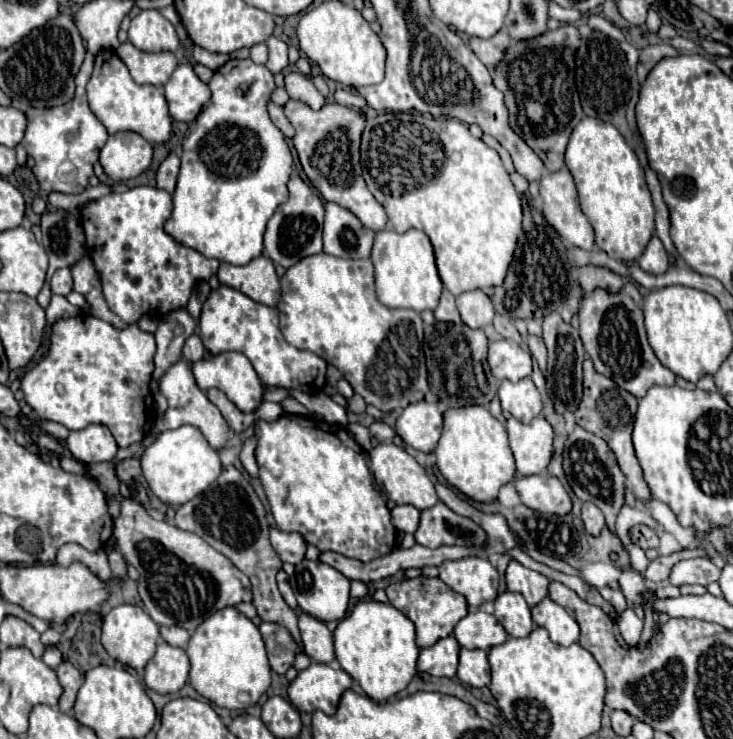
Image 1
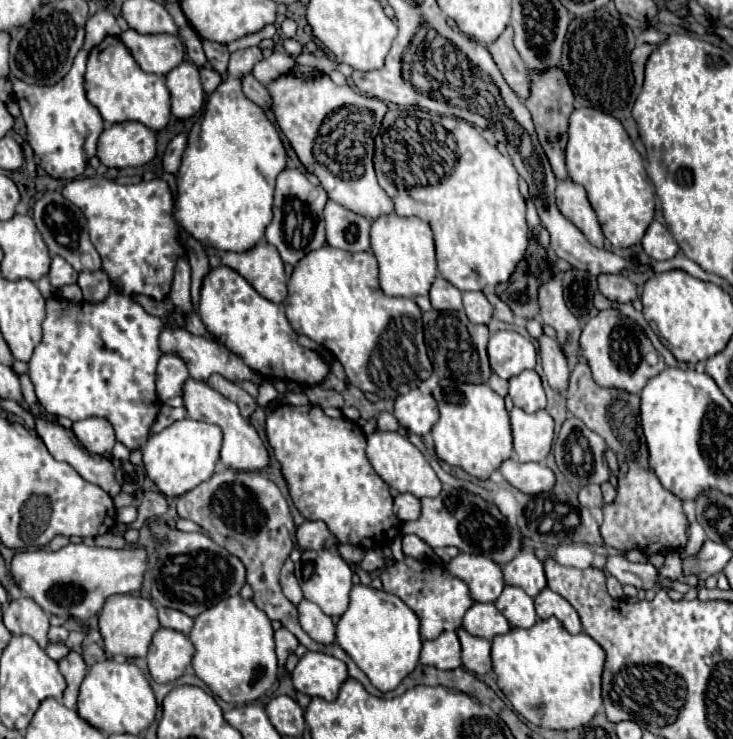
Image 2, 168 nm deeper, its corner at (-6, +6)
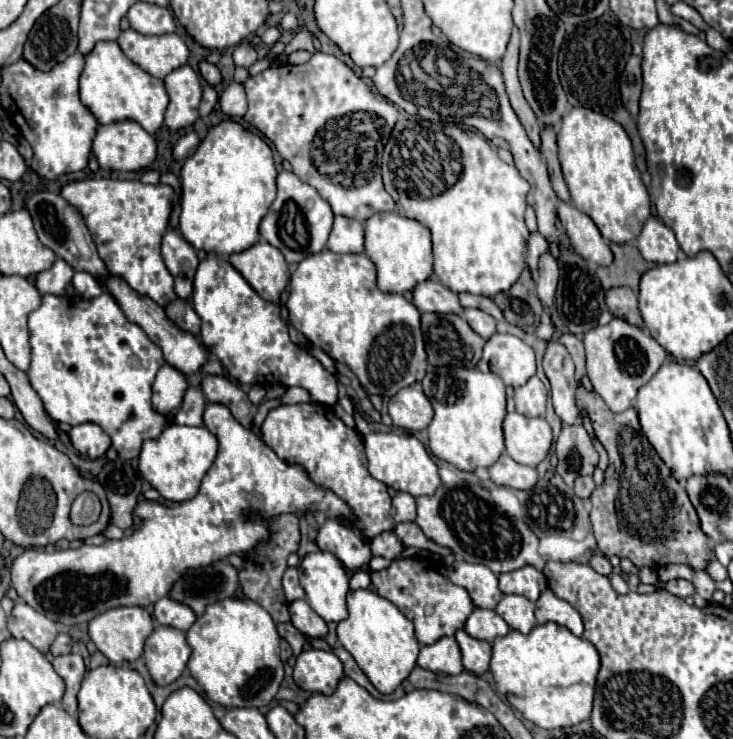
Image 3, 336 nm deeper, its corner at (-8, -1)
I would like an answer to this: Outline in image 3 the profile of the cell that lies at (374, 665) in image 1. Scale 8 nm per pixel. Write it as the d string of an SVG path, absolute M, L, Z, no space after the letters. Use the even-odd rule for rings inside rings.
M369 589L349 591L347 607L349 617L337 625L339 643L353 655L379 693L393 693L417 665L419 643L413 633L413 623L391 601Z

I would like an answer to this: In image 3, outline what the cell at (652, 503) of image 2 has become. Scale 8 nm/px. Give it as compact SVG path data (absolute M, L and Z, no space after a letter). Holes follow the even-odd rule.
M577 383L577 407L587 411L589 419L593 423L593 429L597 433L597 439L607 449L609 463L611 463L609 469L605 471L603 487L597 487L591 495L591 525L593 525L593 533L595 533L599 549L607 557L611 557L611 555L617 555L621 559L627 557L637 567L643 567L643 565L661 567L661 565L669 565L669 563L685 563L695 571L705 569L705 565L713 557L711 547L707 545L709 539L707 539L707 535L703 535L703 531L699 527L699 519L687 497L685 487L673 479L671 471L665 467L661 457L655 453L655 449L647 441L647 437L643 435L639 419L637 419L637 411L631 407L623 413L613 413L603 403L603 399L595 391L587 391L583 387L583 383Z

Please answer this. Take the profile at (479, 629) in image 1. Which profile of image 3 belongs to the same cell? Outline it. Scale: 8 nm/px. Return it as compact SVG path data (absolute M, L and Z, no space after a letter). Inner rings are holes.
M477 607L469 615L469 619L465 623L465 631L475 639L491 643L497 637L505 637L509 633L509 625L493 609L479 609Z

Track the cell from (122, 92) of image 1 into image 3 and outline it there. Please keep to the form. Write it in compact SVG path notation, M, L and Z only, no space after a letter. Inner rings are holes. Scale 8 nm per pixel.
M103 41L93 47L85 57L85 69L79 79L81 101L95 115L99 125L131 119L139 123L145 131L157 133L163 125L163 115L169 105L169 95L161 79L145 73L139 65L129 61L117 41Z

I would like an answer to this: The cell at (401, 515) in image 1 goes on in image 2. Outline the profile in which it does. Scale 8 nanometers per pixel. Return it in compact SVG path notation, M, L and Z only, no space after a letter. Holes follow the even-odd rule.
M397 494L395 496L395 514L399 520L417 520L421 514L421 502L413 494Z

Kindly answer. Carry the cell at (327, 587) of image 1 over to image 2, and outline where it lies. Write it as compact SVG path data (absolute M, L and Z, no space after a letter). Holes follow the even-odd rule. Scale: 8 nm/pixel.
M305 550L301 560L295 564L295 576L303 590L303 596L315 602L327 616L341 616L349 606L349 592L351 592L351 568L349 564L331 550Z

